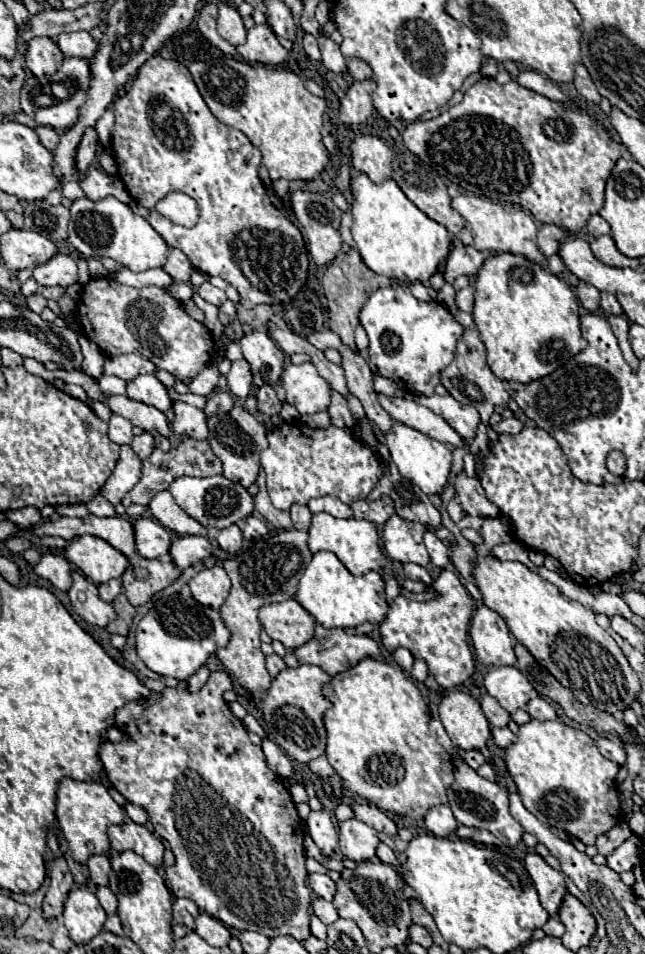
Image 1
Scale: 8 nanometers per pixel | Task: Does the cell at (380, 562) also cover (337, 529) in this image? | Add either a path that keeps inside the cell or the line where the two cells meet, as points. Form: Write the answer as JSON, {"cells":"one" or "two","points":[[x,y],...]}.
{"cells":"one","points":[[368,562],[347,535]]}

